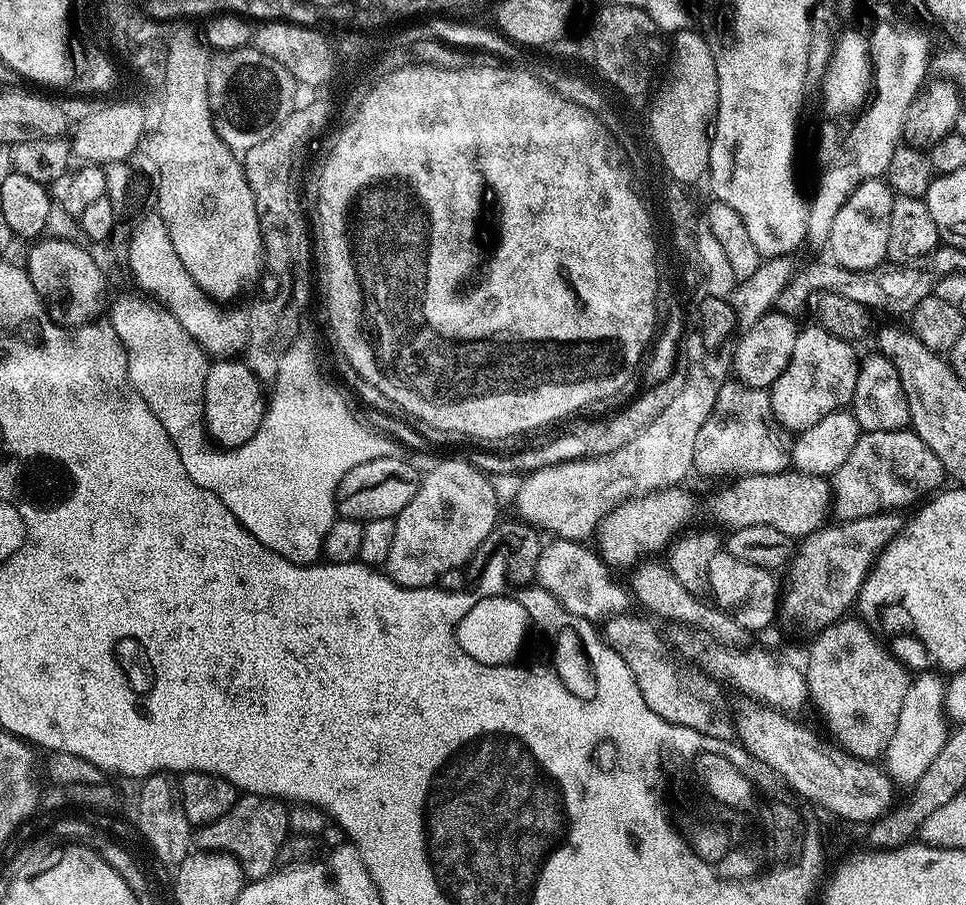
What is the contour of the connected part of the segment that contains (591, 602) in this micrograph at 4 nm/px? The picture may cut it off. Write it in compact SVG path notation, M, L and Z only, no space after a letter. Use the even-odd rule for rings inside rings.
M553 539L545 543L539 555L536 571L537 585L553 596L555 603L560 604L568 613L590 620L603 622L610 617L625 615L632 606L629 591L614 580L609 565L597 552L586 548L581 541ZM608 567L608 568L607 568Z

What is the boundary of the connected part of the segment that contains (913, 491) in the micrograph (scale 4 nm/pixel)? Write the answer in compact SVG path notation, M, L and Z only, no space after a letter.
M861 431L846 462L830 476L834 512L840 520L866 518L879 512L900 512L919 496L927 497L939 489L943 480L946 480L946 473L942 462L938 462L938 454L934 454L916 432Z

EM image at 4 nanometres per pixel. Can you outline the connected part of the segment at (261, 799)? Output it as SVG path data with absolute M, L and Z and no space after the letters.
M241 795L222 818L195 829L195 847L206 852L229 852L239 861L249 881L261 880L277 867L278 850L290 834L288 809L285 801L274 796Z

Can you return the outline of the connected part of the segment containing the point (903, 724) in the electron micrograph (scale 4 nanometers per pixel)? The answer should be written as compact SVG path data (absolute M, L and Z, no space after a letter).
M924 670L919 673L920 676L911 681L906 690L906 698L902 701L902 710L898 713L898 726L894 726L894 734L886 746L882 757L882 767L897 785L907 784L913 786L926 773L930 764L937 757L938 752L942 750L943 744L950 735L950 721L944 711L944 689L945 681L935 671Z

